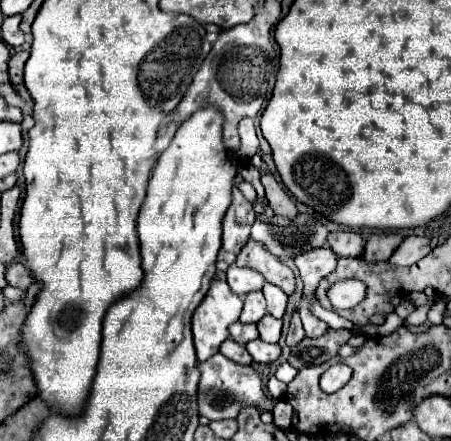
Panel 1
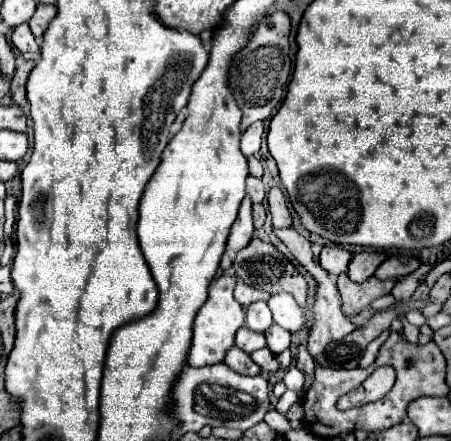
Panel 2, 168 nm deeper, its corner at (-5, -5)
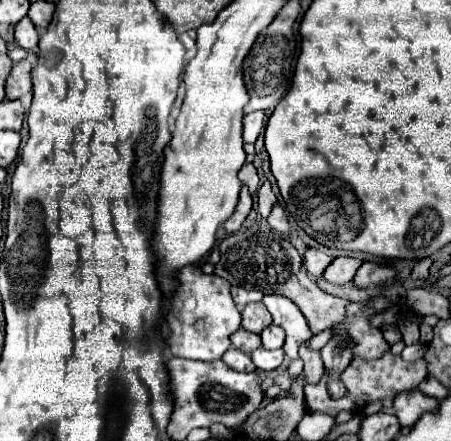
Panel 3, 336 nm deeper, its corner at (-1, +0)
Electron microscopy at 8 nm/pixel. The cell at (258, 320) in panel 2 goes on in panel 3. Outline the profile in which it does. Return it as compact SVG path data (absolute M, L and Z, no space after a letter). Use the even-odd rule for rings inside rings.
M250 303L242 311L242 327L252 333L260 333L272 323L268 309L262 303Z

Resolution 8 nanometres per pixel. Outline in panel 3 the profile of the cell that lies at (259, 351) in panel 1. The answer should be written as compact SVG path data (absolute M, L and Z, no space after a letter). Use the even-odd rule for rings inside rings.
M260 347L260 349L252 351L250 357L252 357L254 365L256 365L258 369L264 369L264 371L272 371L272 369L280 367L282 361L284 361L284 353L282 353L282 349L278 349L278 351L268 351L268 349Z

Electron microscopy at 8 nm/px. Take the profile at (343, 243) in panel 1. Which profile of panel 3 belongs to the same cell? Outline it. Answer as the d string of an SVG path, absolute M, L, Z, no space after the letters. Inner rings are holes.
M308 249L306 255L304 255L304 265L306 265L306 271L314 277L322 277L322 273L326 271L326 267L332 263L332 257L318 251L318 249Z

